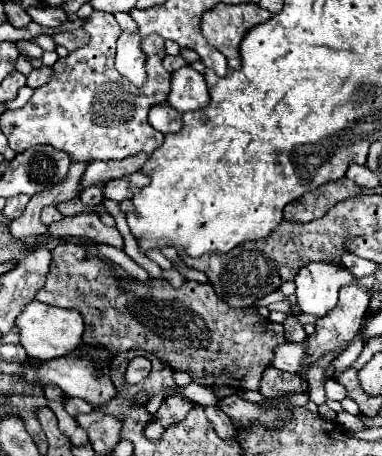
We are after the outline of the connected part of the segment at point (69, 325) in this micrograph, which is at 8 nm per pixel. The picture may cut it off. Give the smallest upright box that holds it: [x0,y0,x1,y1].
[16,299,84,361]

